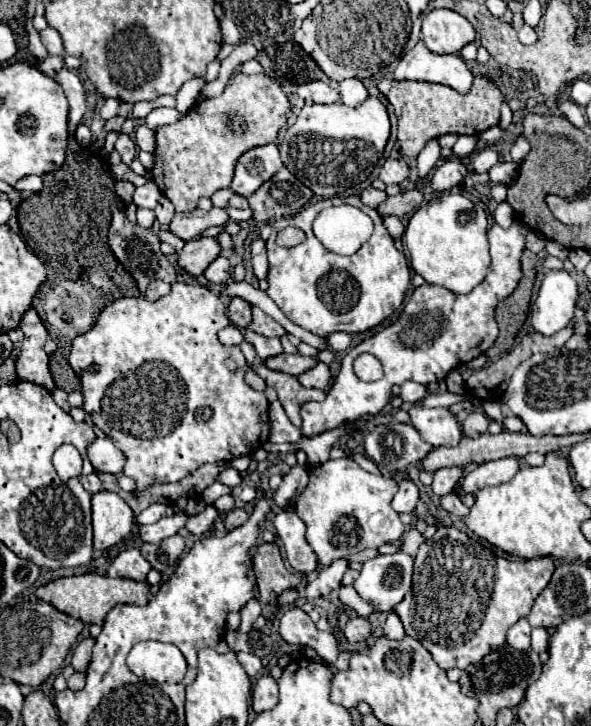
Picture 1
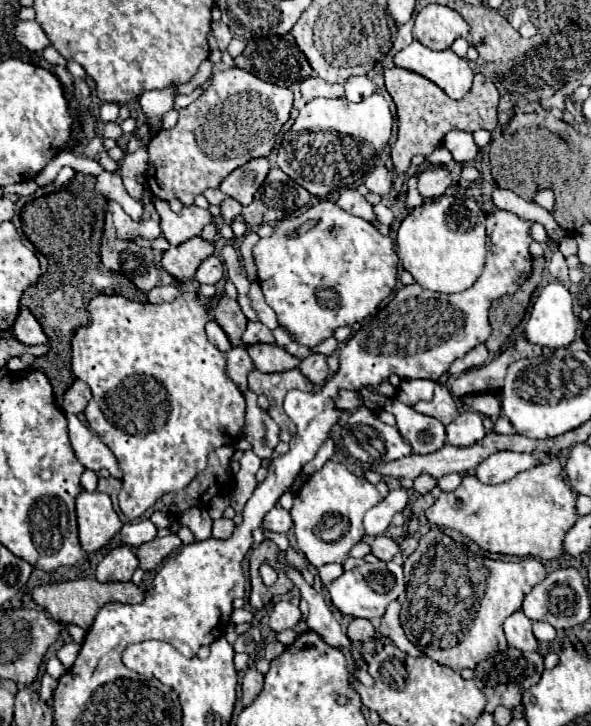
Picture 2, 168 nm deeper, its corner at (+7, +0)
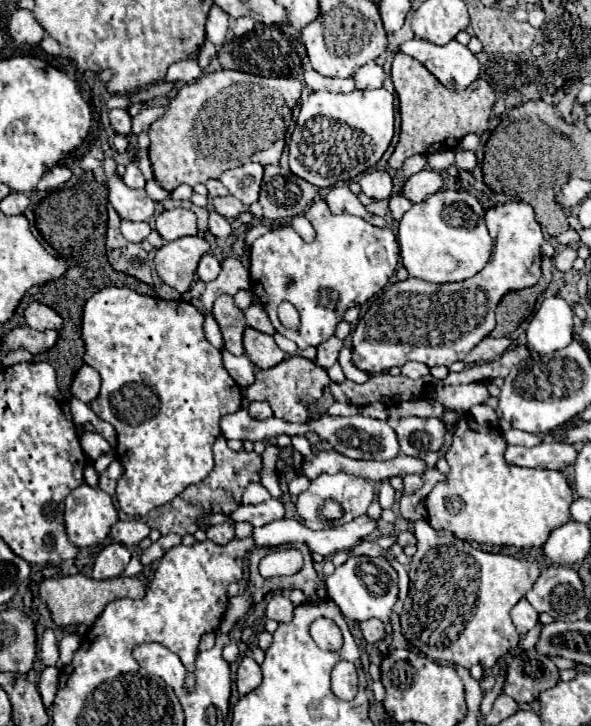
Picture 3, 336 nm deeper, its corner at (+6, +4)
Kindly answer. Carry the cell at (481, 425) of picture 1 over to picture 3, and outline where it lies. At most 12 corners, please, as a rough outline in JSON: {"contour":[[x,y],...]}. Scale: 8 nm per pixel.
{"contour":[[469,414],[427,522],[479,544],[541,548],[571,520],[557,470],[511,466]]}

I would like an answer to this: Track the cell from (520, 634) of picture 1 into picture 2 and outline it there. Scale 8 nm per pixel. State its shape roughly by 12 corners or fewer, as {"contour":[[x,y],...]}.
{"contour":[[520,610],[506,618],[508,646],[538,650],[532,622]]}

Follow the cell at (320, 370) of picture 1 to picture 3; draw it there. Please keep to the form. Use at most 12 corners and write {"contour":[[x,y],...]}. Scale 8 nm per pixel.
{"contour":[[331,336],[317,346],[315,364],[325,370],[337,362],[343,340]]}

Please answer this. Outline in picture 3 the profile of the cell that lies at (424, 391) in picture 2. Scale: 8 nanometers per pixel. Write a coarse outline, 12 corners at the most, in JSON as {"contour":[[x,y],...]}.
{"contour":[[483,382],[435,388],[439,404],[467,412],[489,398]]}

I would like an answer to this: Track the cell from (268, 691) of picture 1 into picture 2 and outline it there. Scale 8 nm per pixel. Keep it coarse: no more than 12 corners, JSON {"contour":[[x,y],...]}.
{"contour":[[248,670],[242,678],[242,704],[250,706],[262,692],[264,676]]}

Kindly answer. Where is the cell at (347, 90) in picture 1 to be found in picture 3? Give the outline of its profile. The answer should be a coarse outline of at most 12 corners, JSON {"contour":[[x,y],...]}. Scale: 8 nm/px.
{"contour":[[371,62],[355,72],[359,90],[381,88],[383,66]]}

